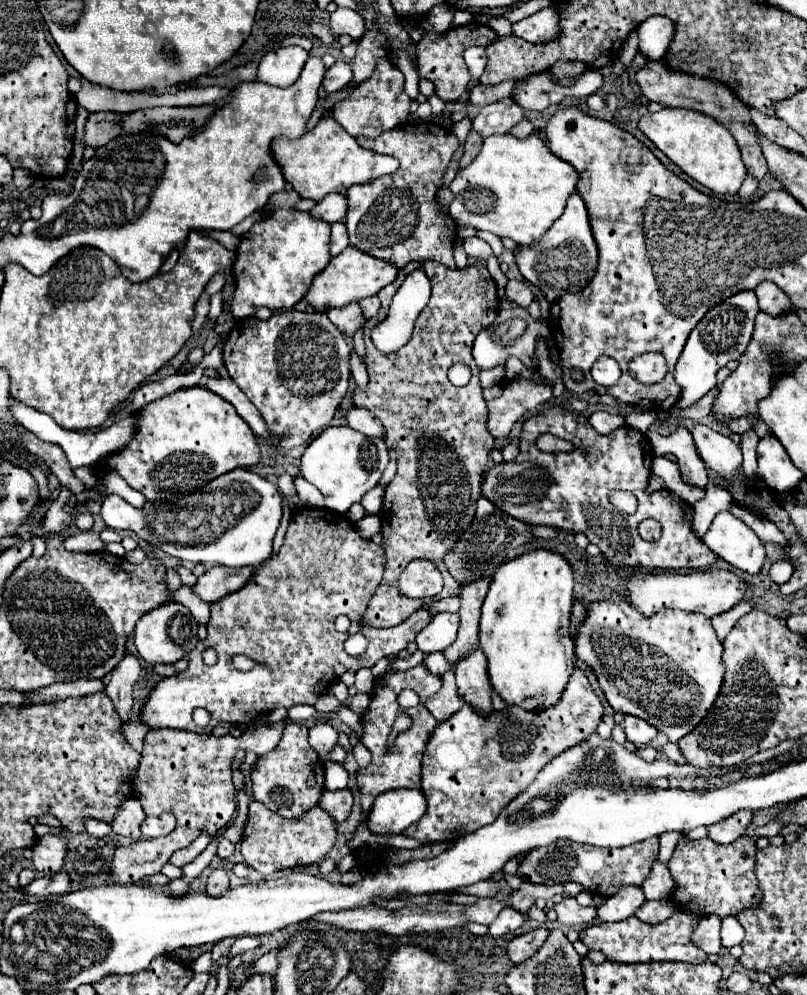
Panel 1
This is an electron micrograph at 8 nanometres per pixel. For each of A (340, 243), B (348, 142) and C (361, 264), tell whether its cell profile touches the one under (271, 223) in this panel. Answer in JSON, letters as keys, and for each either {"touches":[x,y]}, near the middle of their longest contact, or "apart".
{"A":{"touches":[329,241]},"B":{"touches":[296,193]},"C":{"touches":[316,275]}}

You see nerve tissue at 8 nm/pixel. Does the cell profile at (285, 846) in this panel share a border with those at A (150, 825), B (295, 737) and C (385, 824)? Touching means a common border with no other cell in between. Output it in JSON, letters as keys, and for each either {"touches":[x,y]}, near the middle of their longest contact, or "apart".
{"A":"apart","B":{"touches":[278,813]},"C":"apart"}

